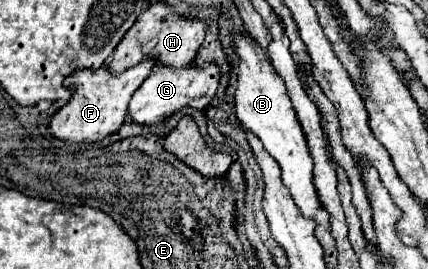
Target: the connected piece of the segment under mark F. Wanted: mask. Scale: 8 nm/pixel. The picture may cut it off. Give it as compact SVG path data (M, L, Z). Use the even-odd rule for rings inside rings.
M142 61L136 67L126 69L126 73L120 73L114 77L106 67L96 69L94 73L90 71L78 71L68 77L68 83L72 87L72 97L70 101L56 111L56 115L50 119L50 133L68 143L96 143L102 141L104 137L116 133L126 117L126 109L130 103L130 97L134 91L142 85L144 77L152 71L154 61Z

